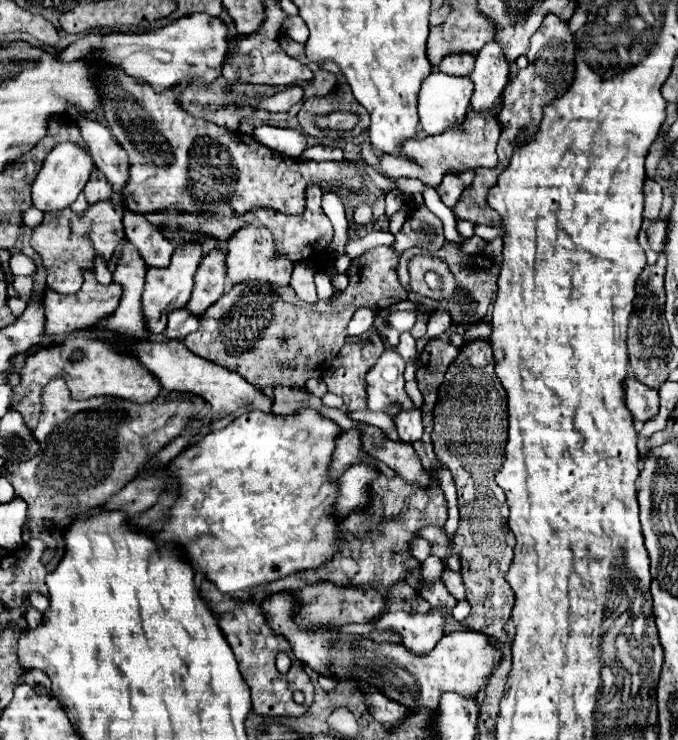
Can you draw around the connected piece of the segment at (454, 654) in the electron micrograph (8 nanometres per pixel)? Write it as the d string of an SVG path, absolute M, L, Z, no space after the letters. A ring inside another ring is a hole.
M280 591L280 595L268 595L268 599L260 603L266 623L276 635L288 639L294 655L318 675L328 675L336 681L354 681L360 689L374 687L404 707L418 705L434 709L440 695L446 691L476 697L500 659L500 651L484 633L468 629L446 633L428 655L412 655L402 643L376 643L364 635L342 635L338 629L304 631L296 623L296 607L300 603L296 595L294 591Z

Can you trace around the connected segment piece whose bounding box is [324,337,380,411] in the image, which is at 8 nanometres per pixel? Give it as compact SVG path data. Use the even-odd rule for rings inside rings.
M348 337L346 345L338 353L336 361L332 361L332 377L324 377L328 391L340 395L348 407L348 411L366 409L366 371L380 357L374 353L378 347L374 345L356 345L358 337Z

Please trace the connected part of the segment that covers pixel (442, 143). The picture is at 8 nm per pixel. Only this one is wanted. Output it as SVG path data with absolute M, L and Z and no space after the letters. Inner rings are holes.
M472 107L468 109L466 119L460 123L460 127L452 127L444 131L442 135L432 135L426 139L410 139L402 145L402 151L408 157L414 157L416 163L410 163L402 157L392 157L392 155L382 155L380 157L380 173L386 173L394 179L398 177L416 177L422 179L426 185L434 187L442 181L442 177L448 171L466 171L470 167L496 167L498 165L498 155L496 155L496 145L502 133L502 123L496 113L492 111L474 111Z

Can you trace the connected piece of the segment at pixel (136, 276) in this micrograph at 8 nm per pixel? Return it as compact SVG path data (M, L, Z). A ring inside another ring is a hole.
M130 243L122 245L122 253L118 265L112 273L112 281L122 285L122 299L118 309L98 321L92 327L112 327L112 331L120 331L120 335L140 335L148 339L148 331L144 331L144 313L142 313L142 291L146 279L146 265Z

